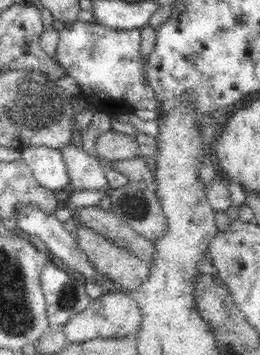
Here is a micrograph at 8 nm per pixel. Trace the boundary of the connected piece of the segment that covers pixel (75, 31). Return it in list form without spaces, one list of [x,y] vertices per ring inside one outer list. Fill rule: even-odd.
[[[75,21],[66,23],[60,30],[60,37],[56,47],[56,60],[66,69],[71,78],[79,84],[80,97],[85,99],[94,110],[100,110],[107,116],[115,116],[120,113],[134,114],[136,110],[145,112],[155,111],[155,95],[152,87],[143,82],[145,72],[142,71],[140,53],[140,29],[116,30],[107,28],[105,25],[92,23],[91,21]]]

